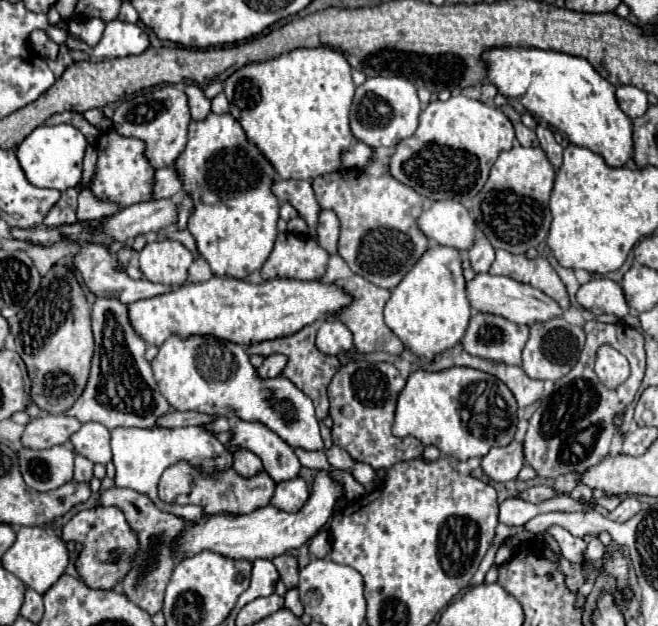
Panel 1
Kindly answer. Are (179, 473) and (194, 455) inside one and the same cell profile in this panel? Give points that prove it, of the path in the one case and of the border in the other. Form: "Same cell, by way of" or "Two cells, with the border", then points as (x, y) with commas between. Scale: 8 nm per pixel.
Two cells, with the border (157, 490), (162, 474), (170, 466), (181, 461), (186, 461), (192, 468), (198, 469), (203, 475), (217, 472)

